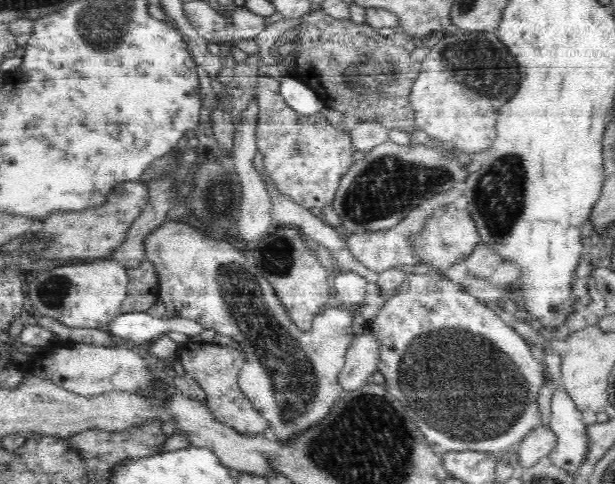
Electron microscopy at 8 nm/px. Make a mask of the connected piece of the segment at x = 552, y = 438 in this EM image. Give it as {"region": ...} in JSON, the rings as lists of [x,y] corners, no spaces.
{"region":[[[540,425],[534,428],[517,447],[520,467],[532,467],[547,458],[556,442],[556,434],[549,427]]]}

